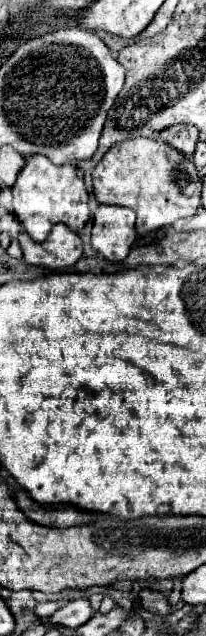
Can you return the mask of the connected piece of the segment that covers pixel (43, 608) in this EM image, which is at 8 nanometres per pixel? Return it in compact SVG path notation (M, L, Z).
M60 599L60 601L44 601L36 605L36 615L38 617L50 617L54 615L60 607L64 607L66 603L70 603L70 599Z

